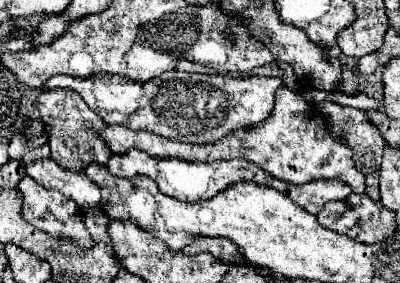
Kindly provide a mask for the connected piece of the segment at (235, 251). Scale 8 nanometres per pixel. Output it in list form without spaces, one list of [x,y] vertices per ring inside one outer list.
[[[205,237],[205,239],[199,239],[191,245],[187,245],[183,249],[185,255],[199,255],[199,253],[211,253],[215,259],[219,261],[225,261],[227,265],[245,265],[245,257],[243,253],[239,251],[239,247],[227,239],[211,239],[211,237]]]

